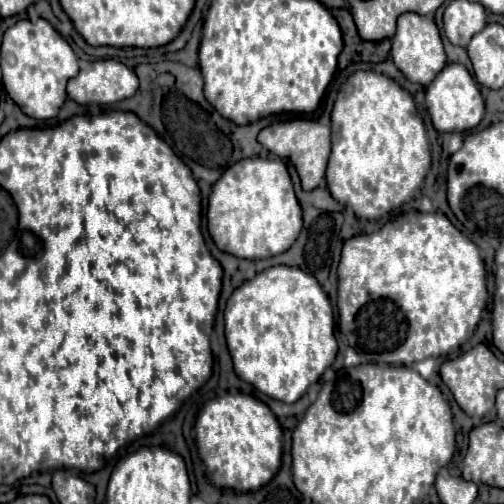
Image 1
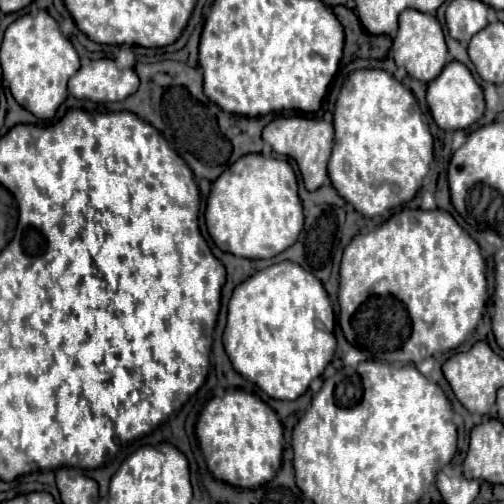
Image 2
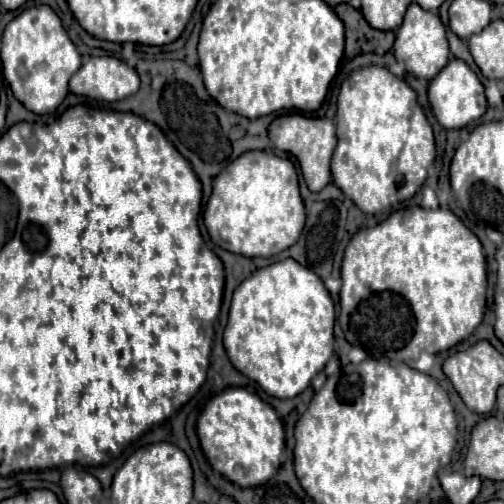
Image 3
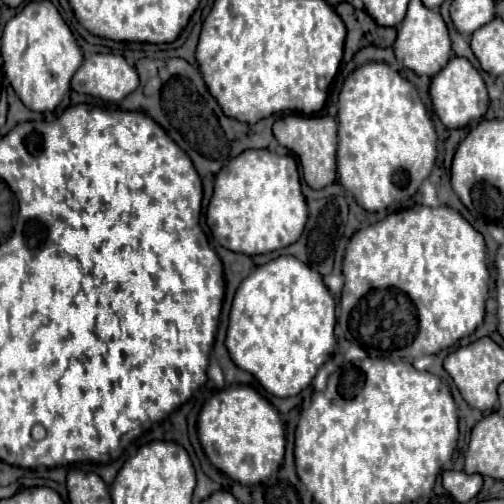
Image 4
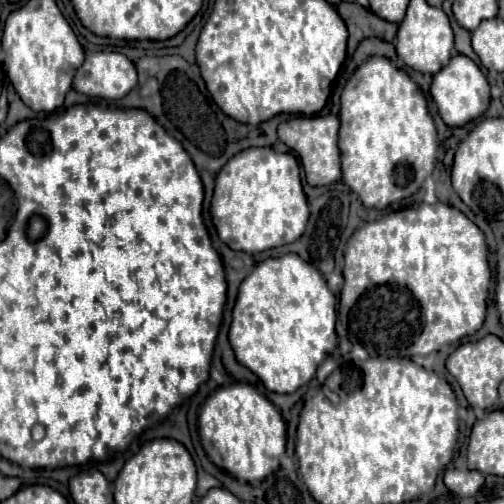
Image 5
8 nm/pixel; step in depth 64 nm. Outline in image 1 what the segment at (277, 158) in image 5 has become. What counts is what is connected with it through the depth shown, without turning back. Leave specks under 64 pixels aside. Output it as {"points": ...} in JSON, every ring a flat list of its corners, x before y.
{"points":[[244,158,236,162,220,180,212,186,212,208,208,202,208,232,214,240,214,244,236,258,246,258,246,260,260,260,260,258,270,258,276,254,286,252,298,238,302,230,302,210,296,200,292,180,288,174,288,168,282,160,272,160,272,158]]}

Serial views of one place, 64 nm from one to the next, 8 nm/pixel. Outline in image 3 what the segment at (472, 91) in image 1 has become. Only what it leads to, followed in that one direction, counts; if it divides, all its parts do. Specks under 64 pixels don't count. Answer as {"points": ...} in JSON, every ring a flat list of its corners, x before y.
{"points":[[452,58,440,74,428,86,428,100,432,112,440,126,444,128,466,128,470,122,478,120,486,112,486,96,484,86,480,84,478,76,470,70,470,66,458,58]]}

